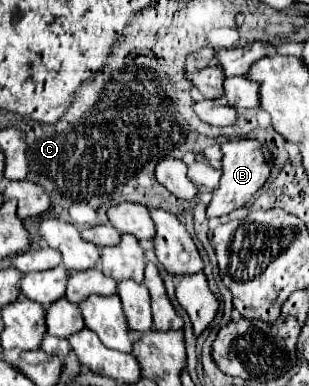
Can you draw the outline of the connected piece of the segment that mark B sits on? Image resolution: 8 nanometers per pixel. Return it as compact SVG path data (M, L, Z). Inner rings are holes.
M240 138L240 140L226 140L222 144L222 180L218 190L214 192L212 202L208 204L208 218L214 216L224 216L230 214L232 210L238 210L242 206L246 206L246 202L264 186L264 182L268 180L272 166L274 166L274 156L264 148L264 144L260 144L254 138Z

